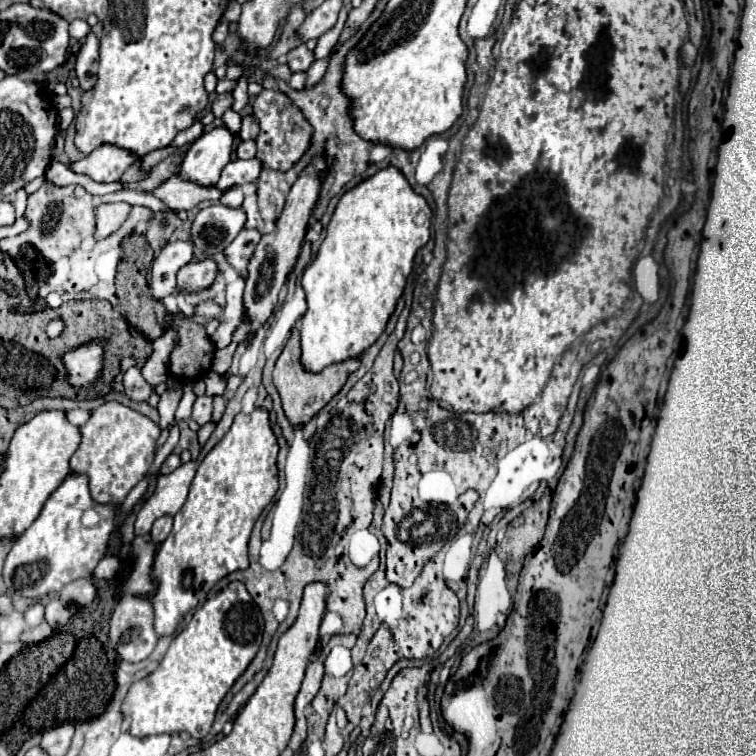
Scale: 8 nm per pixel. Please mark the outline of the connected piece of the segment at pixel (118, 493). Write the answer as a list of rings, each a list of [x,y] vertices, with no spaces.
[[[107,401],[91,411],[89,421],[79,431],[81,445],[71,457],[71,473],[89,477],[89,491],[95,503],[119,507],[127,493],[149,473],[161,427],[117,401]]]

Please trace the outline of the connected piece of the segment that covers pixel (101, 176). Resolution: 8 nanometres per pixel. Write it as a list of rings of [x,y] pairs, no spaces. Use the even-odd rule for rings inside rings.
[[[101,145],[85,159],[71,163],[75,173],[85,173],[97,183],[113,183],[119,181],[123,171],[135,161],[135,155],[119,149],[115,145]]]

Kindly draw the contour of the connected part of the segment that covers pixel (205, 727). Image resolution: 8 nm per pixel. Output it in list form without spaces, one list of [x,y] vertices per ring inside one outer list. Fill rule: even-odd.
[[[233,581],[227,585],[227,589],[219,591],[215,597],[207,599],[201,609],[195,611],[191,623],[173,639],[169,645],[163,661],[159,667],[147,675],[141,681],[135,681],[125,697],[123,703],[123,715],[131,717],[131,735],[135,737],[147,737],[155,733],[173,733],[173,731],[187,731],[195,739],[203,739],[215,719],[217,707],[227,695],[227,691],[233,687],[233,683],[243,675],[247,665],[253,661],[253,657],[259,651],[261,645],[261,633],[263,633],[263,617],[257,609],[255,617],[255,601],[243,587],[243,583]]]

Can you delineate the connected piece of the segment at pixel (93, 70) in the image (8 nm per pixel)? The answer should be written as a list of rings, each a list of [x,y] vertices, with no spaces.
[[[89,33],[83,39],[81,51],[77,55],[77,65],[75,65],[77,79],[79,79],[83,91],[87,91],[95,85],[97,69],[99,69],[99,39],[95,37],[95,33]]]

